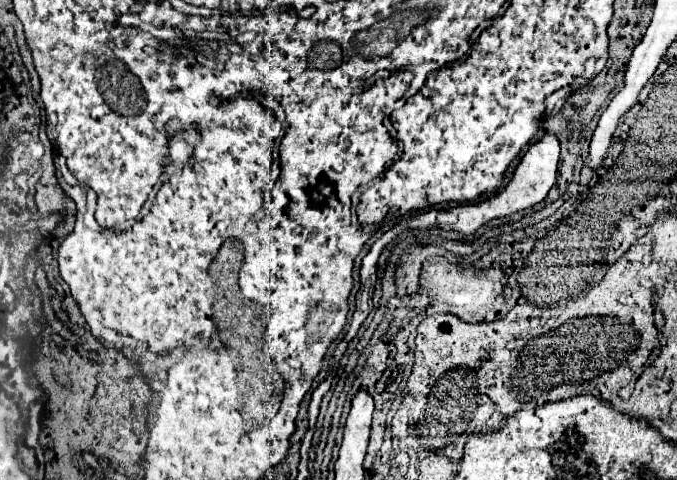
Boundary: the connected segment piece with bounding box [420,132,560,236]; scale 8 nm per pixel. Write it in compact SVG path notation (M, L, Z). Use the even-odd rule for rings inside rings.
M544 134L538 142L534 142L528 152L522 156L520 164L516 166L510 182L490 196L488 200L482 202L472 202L472 204L460 204L448 210L428 210L424 216L420 216L420 226L440 226L444 230L456 230L466 236L474 234L482 224L498 218L498 216L508 216L520 210L526 210L538 202L542 202L548 194L548 190L556 182L556 166L558 166L558 154L560 154L560 142L554 134Z

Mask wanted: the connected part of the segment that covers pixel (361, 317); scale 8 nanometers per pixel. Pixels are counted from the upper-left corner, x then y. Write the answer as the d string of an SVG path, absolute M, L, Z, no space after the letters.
M355 311L353 313L353 317L352 317L351 324L349 326L349 329L346 332L346 335L343 338L343 340L339 343L339 344L342 344L342 342L344 342L344 340L346 340L346 342L344 342L344 351L347 349L349 342L354 337L356 337L359 328L361 327L361 325L363 324L363 322L367 318L367 316L368 316L368 314L361 312L361 311Z

